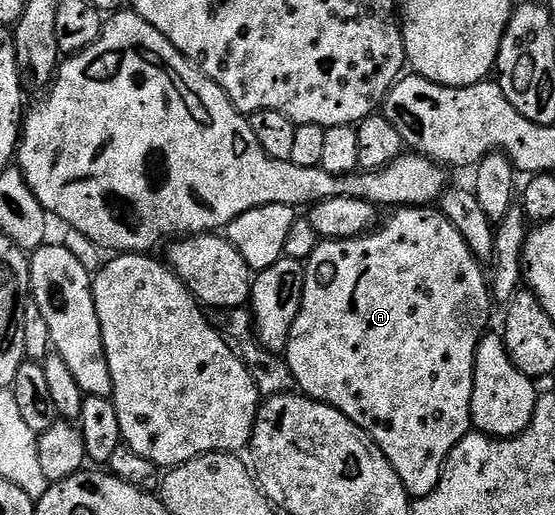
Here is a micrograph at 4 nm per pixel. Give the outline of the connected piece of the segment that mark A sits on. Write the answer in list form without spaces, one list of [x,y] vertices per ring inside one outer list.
[[[407,205],[397,207],[385,222],[382,220],[376,227],[355,237],[344,237],[341,241],[322,240],[305,265],[305,282],[303,283],[303,299],[299,307],[299,315],[295,315],[295,323],[291,327],[289,341],[285,345],[284,359],[289,365],[296,388],[312,401],[321,401],[325,405],[335,407],[351,423],[355,423],[383,451],[383,455],[395,467],[395,475],[403,483],[410,498],[426,497],[435,491],[445,466],[445,460],[451,455],[453,448],[471,432],[471,391],[473,390],[473,368],[475,367],[475,351],[485,336],[489,325],[489,301],[491,302],[491,285],[482,262],[477,260],[471,251],[467,239],[455,231],[455,227],[441,214],[440,208],[427,205]]]

